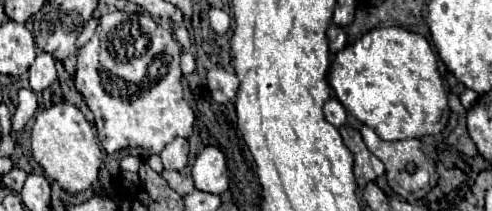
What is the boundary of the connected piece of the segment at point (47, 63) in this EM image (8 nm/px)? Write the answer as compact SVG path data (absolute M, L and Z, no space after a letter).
M39 52L35 62L29 68L31 88L35 92L41 92L41 90L49 88L55 80L57 80L57 72L55 72L55 60L53 60L53 56L47 54L47 52Z

